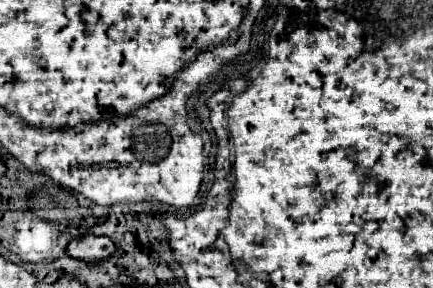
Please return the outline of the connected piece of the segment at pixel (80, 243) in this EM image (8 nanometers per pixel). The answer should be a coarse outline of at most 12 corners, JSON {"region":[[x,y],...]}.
{"region":[[108,237],[72,239],[68,255],[80,261],[104,261],[116,247]]}

